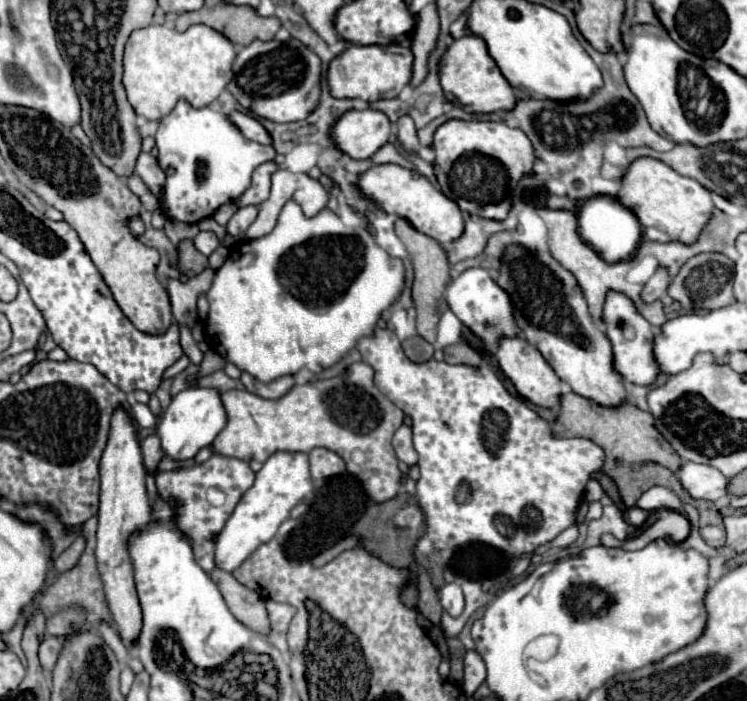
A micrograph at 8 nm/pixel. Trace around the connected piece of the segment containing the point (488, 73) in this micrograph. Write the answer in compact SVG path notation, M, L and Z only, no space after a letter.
M468 34L454 40L438 62L438 76L440 76L440 86L444 90L444 98L448 102L462 104L466 112L488 114L496 110L510 110L516 104L512 86L506 82L496 62L490 58L484 40L478 36Z

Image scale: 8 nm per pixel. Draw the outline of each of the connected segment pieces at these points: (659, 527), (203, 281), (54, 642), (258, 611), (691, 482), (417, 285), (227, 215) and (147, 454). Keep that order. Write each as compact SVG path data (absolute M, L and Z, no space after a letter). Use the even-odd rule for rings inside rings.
M660 510L658 512L658 518L654 524L650 524L640 536L636 538L630 538L630 540L616 540L614 536L606 534L602 536L602 544L608 546L608 548L626 548L626 550L642 550L644 546L648 546L650 542L658 540L658 538L664 538L664 540L672 540L676 544L684 542L690 534L690 522L674 512L674 510Z
M170 278L166 282L168 298L172 304L172 314L178 324L184 322L186 326L194 326L196 316L198 316L196 300L200 294L206 294L210 284L212 284L212 278L192 278L188 282L180 282L176 278Z
M44 634L42 642L40 642L40 648L38 648L38 658L40 658L40 664L46 672L50 672L52 666L56 664L56 658L60 654L60 646L62 646L60 638Z
M214 568L214 572L210 576L218 584L222 596L226 600L226 606L234 614L234 618L238 622L242 622L246 628L250 628L262 636L268 636L270 618L268 618L268 610L266 610L266 600L258 592L248 590L246 586L236 582L236 578L224 570Z
M682 462L676 476L678 476L682 488L696 500L714 502L714 500L726 496L728 480L712 466Z
M396 220L396 236L402 240L402 244L406 246L410 258L412 258L412 266L414 266L414 282L412 282L412 302L416 308L416 330L422 338L426 338L428 342L436 340L436 324L440 314L438 310L438 302L446 290L446 284L450 282L450 266L446 260L444 250L440 248L440 244L436 240L432 240L426 234L416 232L406 220Z
M230 202L230 204L224 204L224 206L220 206L218 210L216 210L216 214L214 214L214 220L218 222L218 224L226 224L232 216L234 216L234 212L238 210L238 206L234 204L234 202Z
M150 434L142 440L142 456L144 456L144 464L150 472L156 470L158 462L162 460L162 450L160 450L160 438L156 434Z

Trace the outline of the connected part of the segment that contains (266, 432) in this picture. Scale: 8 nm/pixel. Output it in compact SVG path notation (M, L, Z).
M354 362L350 364L340 376L330 378L330 380L316 380L308 382L302 386L292 386L288 394L284 394L278 400L266 400L256 394L250 394L248 390L228 390L222 392L222 404L226 408L228 422L222 428L222 432L216 436L212 442L214 454L238 458L238 460L258 460L266 462L274 452L310 452L316 446L324 446L338 456L344 458L348 472L356 476L366 494L370 496L372 502L386 502L394 498L400 490L400 470L398 470L398 460L392 450L392 434L396 428L402 426L404 414L400 408L392 406L388 398L374 386L372 382L374 370L366 362Z

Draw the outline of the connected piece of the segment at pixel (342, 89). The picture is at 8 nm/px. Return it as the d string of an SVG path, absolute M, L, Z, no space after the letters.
M350 46L328 66L328 86L334 98L360 98L376 102L380 98L396 98L412 76L412 52L408 46Z

